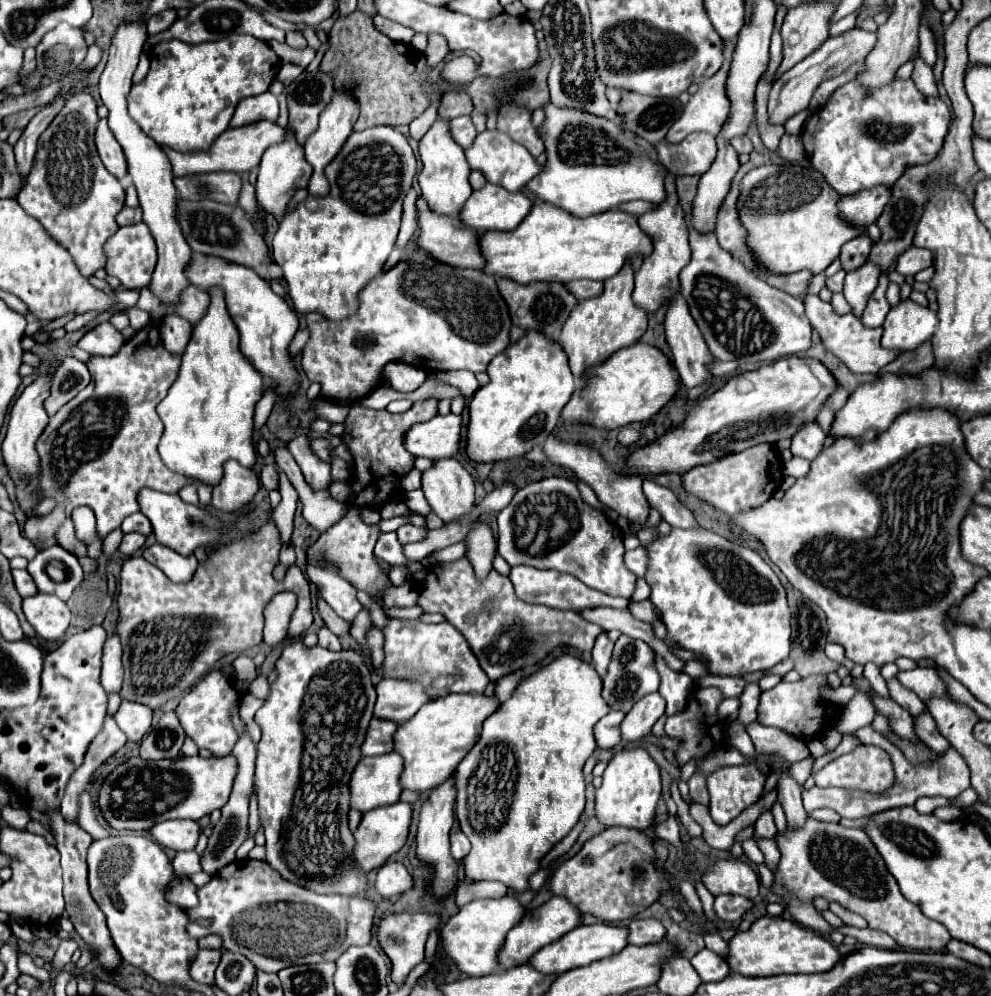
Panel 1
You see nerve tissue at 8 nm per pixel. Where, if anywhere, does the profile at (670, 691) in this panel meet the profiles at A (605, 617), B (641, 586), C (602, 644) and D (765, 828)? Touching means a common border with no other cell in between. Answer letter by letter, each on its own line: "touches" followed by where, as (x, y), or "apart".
A: touches (666, 662)
B: apart
C: apart
D: apart

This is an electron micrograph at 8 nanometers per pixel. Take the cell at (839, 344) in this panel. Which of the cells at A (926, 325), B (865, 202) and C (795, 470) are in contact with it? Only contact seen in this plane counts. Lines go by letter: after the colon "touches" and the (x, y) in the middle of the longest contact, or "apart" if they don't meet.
A: touches (882, 345)
B: apart
C: apart

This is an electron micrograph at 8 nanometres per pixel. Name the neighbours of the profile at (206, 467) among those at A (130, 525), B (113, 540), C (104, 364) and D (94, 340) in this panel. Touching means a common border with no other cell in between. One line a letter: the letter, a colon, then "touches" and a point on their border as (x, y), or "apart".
A: apart
B: apart
C: touches (163, 430)
D: apart

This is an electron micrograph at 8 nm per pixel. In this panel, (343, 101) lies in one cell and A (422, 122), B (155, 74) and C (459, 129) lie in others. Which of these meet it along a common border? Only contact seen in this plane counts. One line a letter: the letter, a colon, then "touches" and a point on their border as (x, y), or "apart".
A: apart
B: apart
C: apart

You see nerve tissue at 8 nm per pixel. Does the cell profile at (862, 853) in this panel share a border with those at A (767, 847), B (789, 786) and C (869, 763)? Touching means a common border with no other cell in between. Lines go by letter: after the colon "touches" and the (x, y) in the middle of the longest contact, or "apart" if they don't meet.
A: touches (780, 854)
B: touches (799, 827)
C: apart

